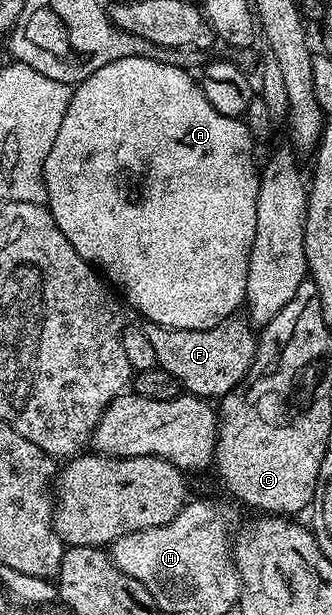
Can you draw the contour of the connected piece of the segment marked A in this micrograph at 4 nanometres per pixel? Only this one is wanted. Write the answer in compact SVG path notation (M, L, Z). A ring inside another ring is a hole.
M126 58L125 60L113 60L113 64L105 64L105 68L97 68L97 72L93 72L93 76L89 76L84 82L80 82L74 87L71 99L69 100L69 108L65 112L65 120L61 120L61 128L57 132L57 140L53 140L53 148L49 148L49 156L45 156L43 179L45 180L45 188L47 189L46 207L50 210L53 220L57 224L57 228L61 228L61 232L65 232L65 240L69 240L69 244L73 244L73 248L85 259L86 262L90 262L92 267L98 268L102 271L105 275L106 281L110 283L120 295L122 295L125 302L125 297L127 297L128 304L131 305L133 309L140 310L140 312L144 314L142 317L146 319L146 321L156 322L159 326L181 328L182 330L204 330L205 328L213 328L217 324L224 322L227 318L232 317L232 315L238 311L235 309L237 309L238 306L240 309L240 307L244 305L247 296L249 260L251 259L251 249L253 248L255 233L257 232L257 192L259 191L260 171L257 162L255 166L254 145L256 146L256 143L253 141L251 133L247 131L247 126L242 118L225 116L221 112L217 112L217 108L213 108L213 104L209 104L209 100L205 100L205 92L199 87L196 75L192 73L190 69L158 62L152 58Z

